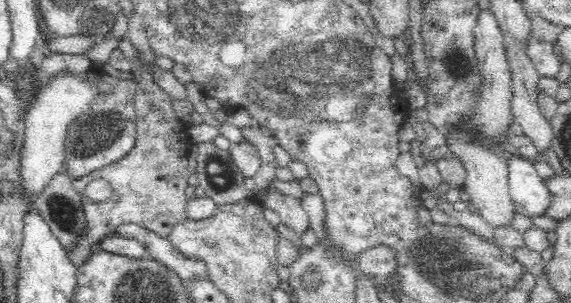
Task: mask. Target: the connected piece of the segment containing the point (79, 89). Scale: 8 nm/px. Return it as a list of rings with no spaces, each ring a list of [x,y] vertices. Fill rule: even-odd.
[[[56,73],[54,81],[45,89],[42,89],[36,105],[25,114],[25,141],[21,153],[21,167],[19,176],[22,176],[22,184],[30,191],[30,205],[33,205],[33,197],[41,192],[41,189],[61,172],[63,162],[63,141],[66,137],[66,127],[78,115],[84,113],[88,102],[93,98],[94,87],[85,81],[78,81],[73,73]]]

